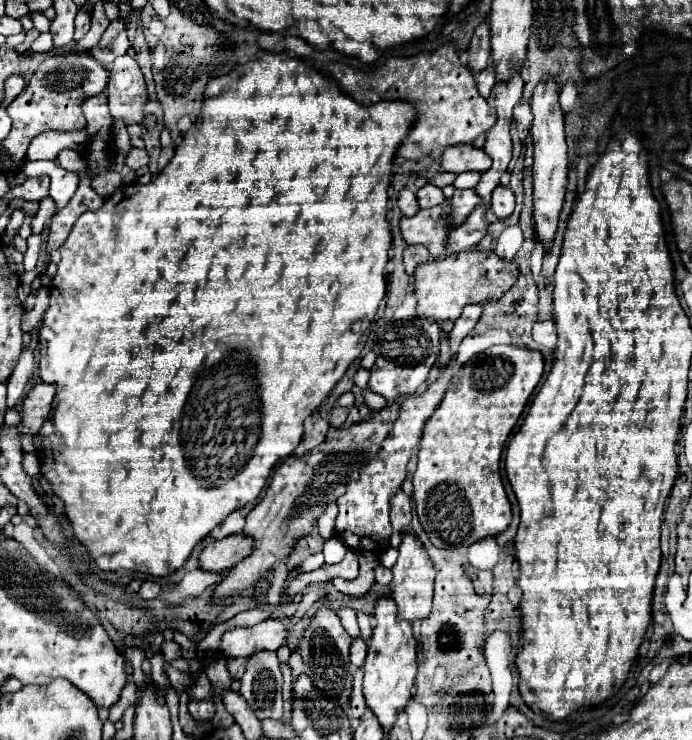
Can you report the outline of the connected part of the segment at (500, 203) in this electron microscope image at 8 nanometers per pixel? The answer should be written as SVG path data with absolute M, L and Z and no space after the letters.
M497 187L493 191L493 203L491 203L491 211L495 213L497 219L507 219L515 209L515 195L509 187Z

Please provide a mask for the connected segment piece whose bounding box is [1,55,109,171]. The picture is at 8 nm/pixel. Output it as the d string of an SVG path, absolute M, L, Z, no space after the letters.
M61 55L45 59L35 69L27 89L13 103L7 105L7 113L13 121L13 127L7 139L1 143L1 147L13 161L13 167L9 171L21 171L27 147L35 135L43 131L77 131L86 127L86 118L79 113L79 107L85 99L99 95L105 89L107 79L109 71L101 67L99 61L87 55L75 55L69 57L69 61L65 61L65 57Z

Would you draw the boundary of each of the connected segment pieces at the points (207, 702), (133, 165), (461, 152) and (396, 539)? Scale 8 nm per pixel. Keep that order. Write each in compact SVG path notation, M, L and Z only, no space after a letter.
M203 699L203 701L189 701L189 713L193 715L193 719L197 721L211 721L215 715L215 705L213 699Z
M131 149L127 155L127 167L137 171L139 167L145 167L149 163L149 155L145 149Z
M471 145L447 147L439 157L439 171L459 175L463 171L483 173L487 169L491 169L491 159L485 155L483 149L475 149Z
M399 491L391 499L391 525L393 525L391 545L397 549L401 543L401 535L411 529L411 505L403 491Z

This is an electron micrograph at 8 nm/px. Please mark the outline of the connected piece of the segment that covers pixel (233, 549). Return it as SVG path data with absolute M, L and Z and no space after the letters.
M243 533L223 537L221 541L209 543L199 555L199 563L205 571L231 571L241 559L249 557L253 549L253 539Z

